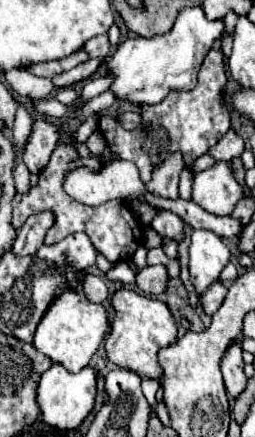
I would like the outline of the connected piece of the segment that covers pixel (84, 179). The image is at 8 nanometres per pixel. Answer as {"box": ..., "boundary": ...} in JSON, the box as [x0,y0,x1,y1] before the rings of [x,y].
{"box":[64,160,146,206],"boundary":[[[112,160],[108,164],[102,164],[98,170],[92,170],[88,166],[78,166],[74,170],[68,170],[64,176],[64,192],[72,196],[74,200],[88,204],[88,206],[98,206],[114,198],[128,202],[128,196],[134,196],[136,192],[142,192],[144,188],[146,184],[140,180],[136,164],[128,160]]]}

